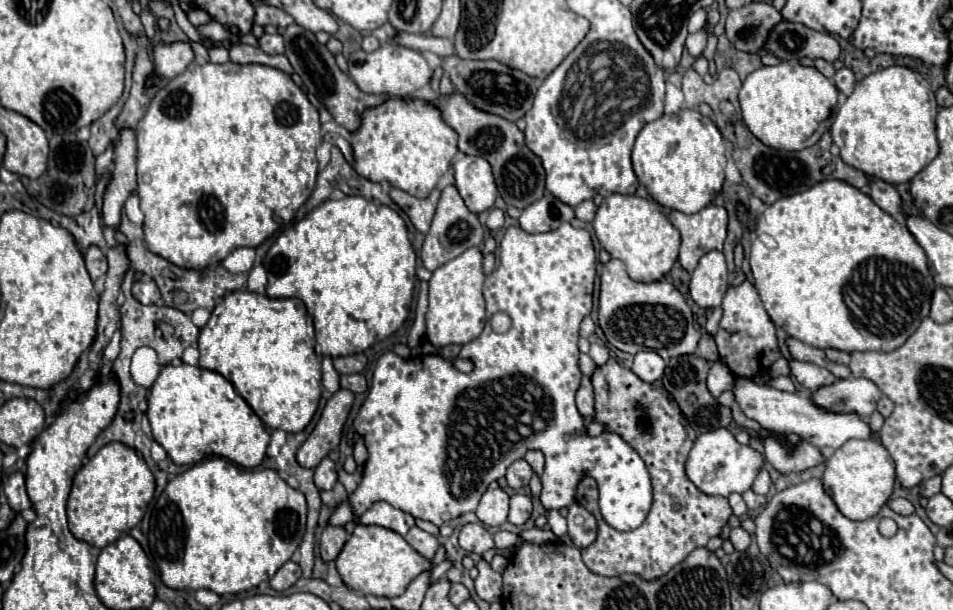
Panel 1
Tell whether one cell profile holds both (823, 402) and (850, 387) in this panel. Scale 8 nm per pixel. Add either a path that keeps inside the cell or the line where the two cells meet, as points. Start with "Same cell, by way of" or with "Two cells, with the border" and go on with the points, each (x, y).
Same cell, by way of (836, 395)

